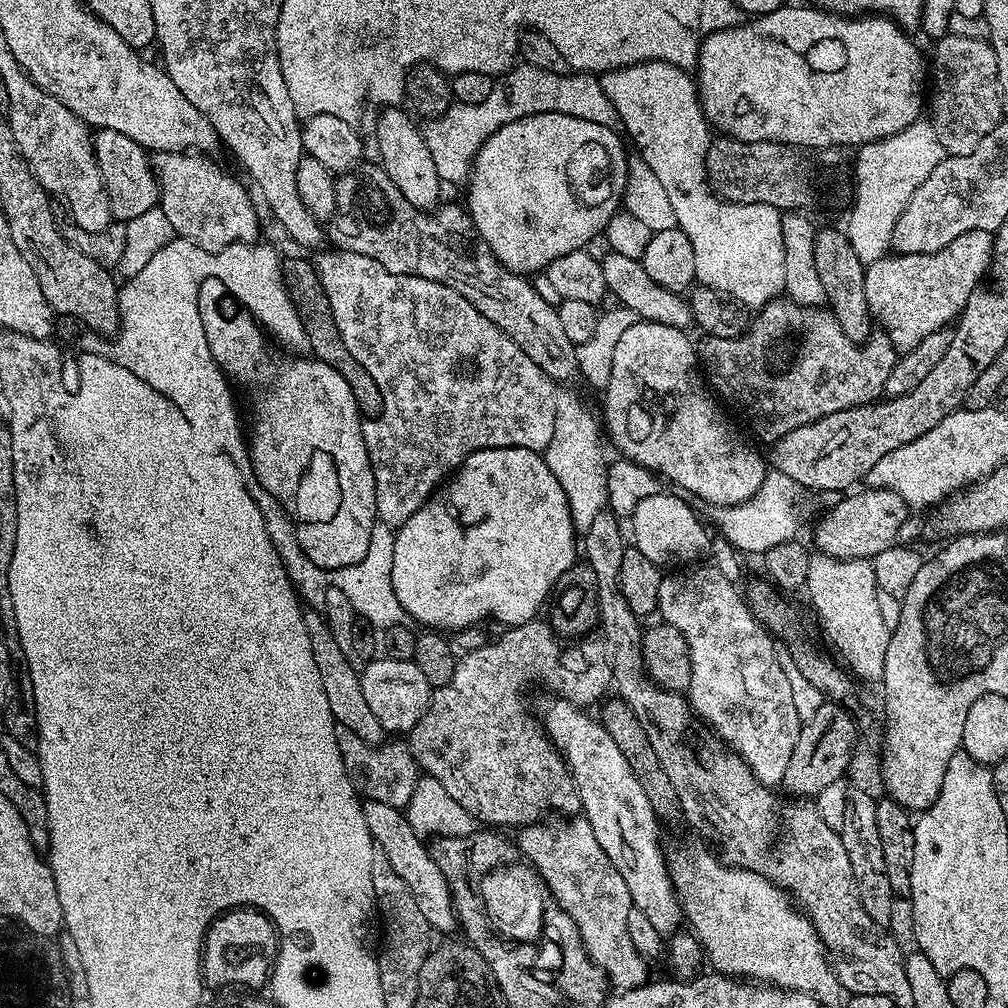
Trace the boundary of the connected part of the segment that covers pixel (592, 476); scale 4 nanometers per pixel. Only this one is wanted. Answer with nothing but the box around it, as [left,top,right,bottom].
[542,391,610,533]

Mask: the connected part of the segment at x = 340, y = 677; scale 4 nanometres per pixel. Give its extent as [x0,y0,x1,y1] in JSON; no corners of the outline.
[305,611,386,745]

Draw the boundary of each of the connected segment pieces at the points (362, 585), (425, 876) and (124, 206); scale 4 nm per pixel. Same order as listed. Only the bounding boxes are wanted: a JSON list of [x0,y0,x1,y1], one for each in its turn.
[[334,523,406,630],[364,800,458,934],[92,128,160,222]]

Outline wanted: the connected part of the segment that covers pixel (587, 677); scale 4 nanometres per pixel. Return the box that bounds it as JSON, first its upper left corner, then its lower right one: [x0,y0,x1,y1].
[406,619,613,828]

